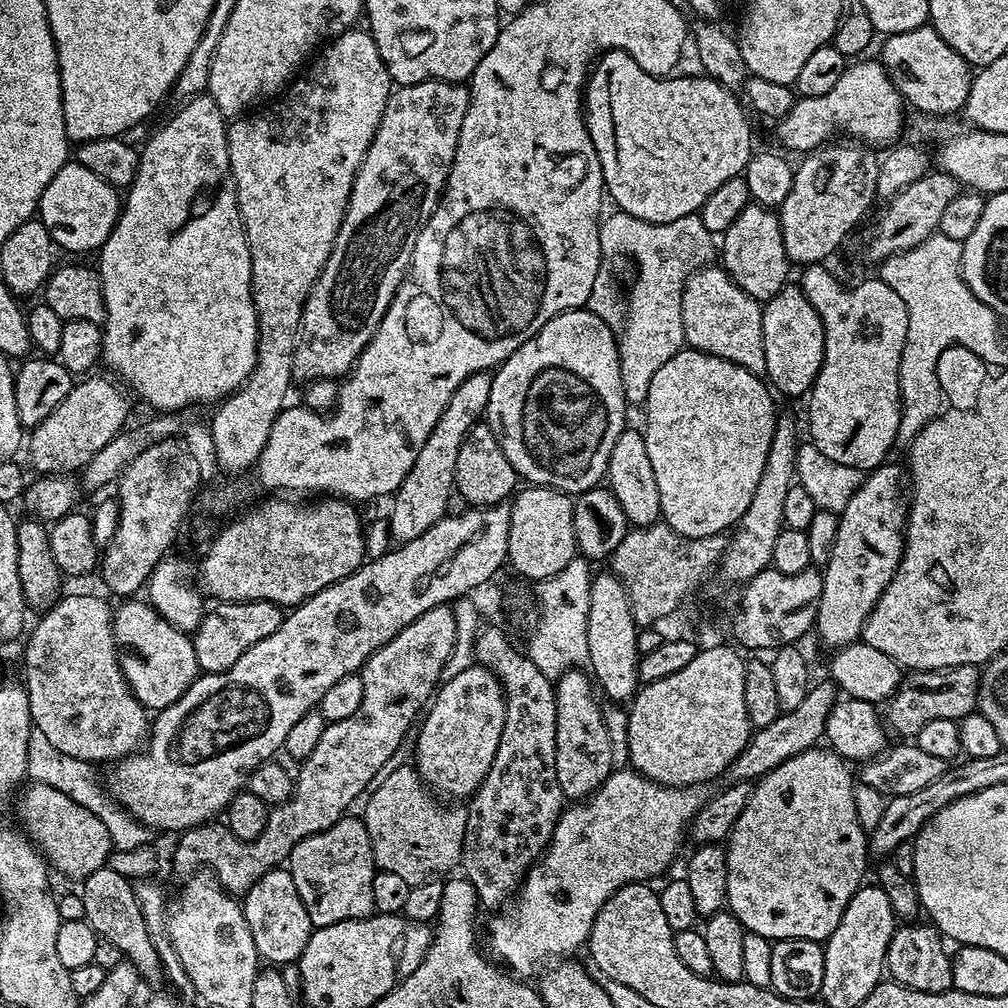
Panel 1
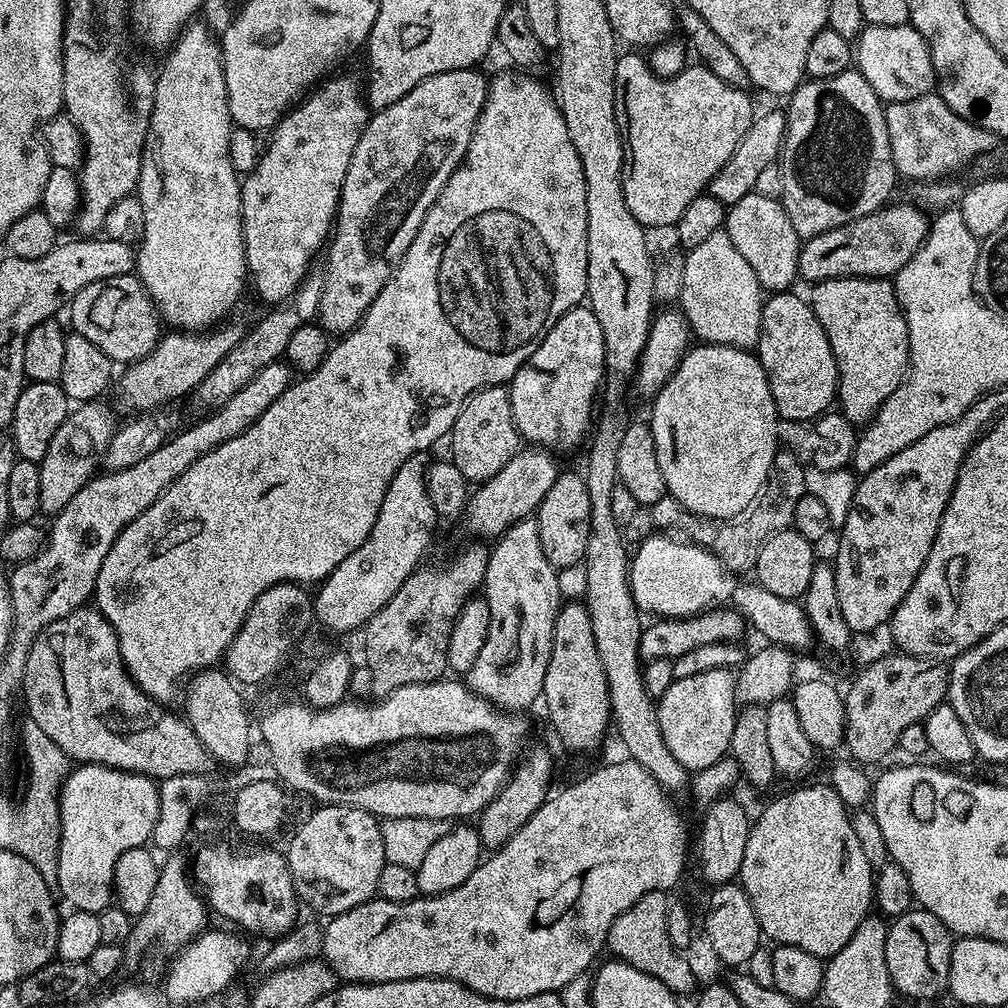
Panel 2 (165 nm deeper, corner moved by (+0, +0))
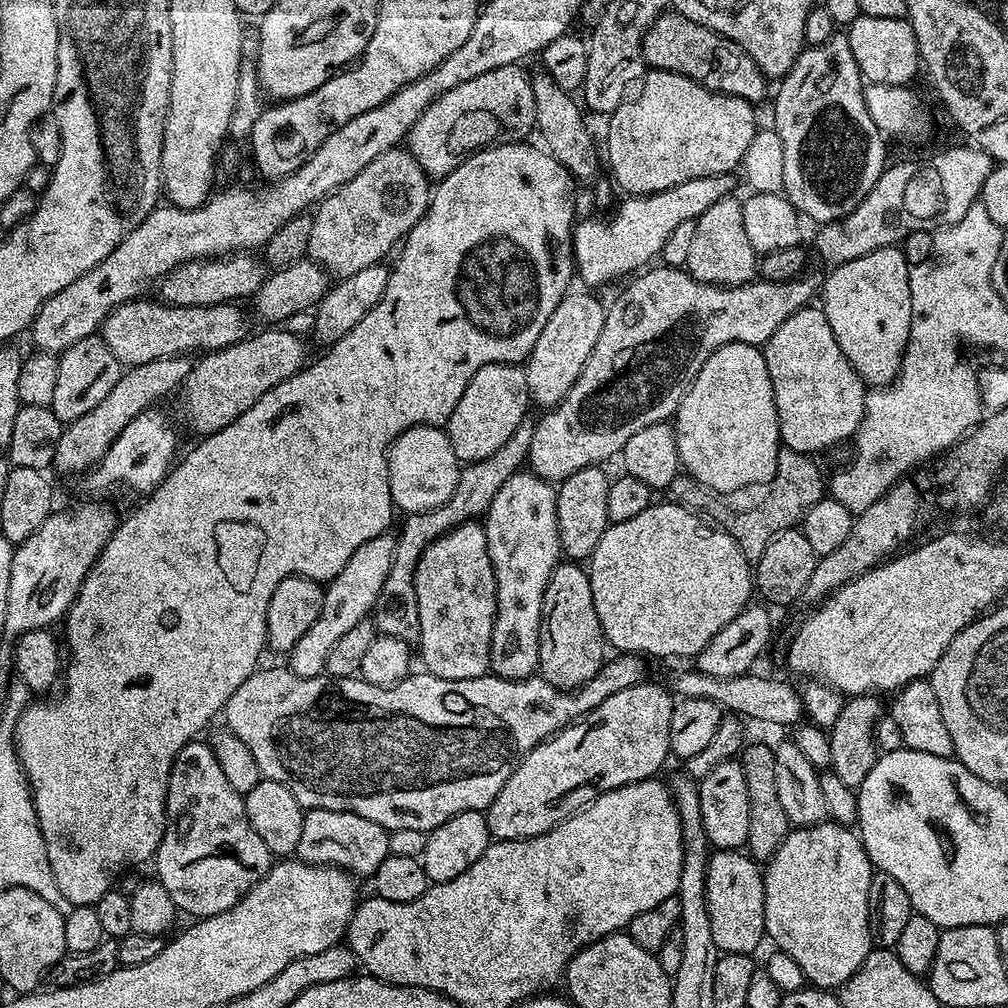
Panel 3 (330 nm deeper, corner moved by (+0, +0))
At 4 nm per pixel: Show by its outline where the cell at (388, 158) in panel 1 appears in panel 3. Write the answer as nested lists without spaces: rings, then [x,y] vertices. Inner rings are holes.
[[[520,64],[498,66],[498,70],[478,74],[478,78],[446,90],[426,106],[422,118],[414,122],[407,134],[406,147],[429,178],[448,176],[467,156],[489,147],[495,140],[520,142],[533,135],[536,107],[532,76],[522,69]]]

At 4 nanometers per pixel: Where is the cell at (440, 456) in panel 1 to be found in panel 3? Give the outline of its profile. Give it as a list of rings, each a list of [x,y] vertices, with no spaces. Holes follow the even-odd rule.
[[[392,534],[362,542],[362,546],[350,554],[350,562],[342,566],[333,580],[327,581],[318,622],[314,622],[314,626],[310,626],[310,630],[306,630],[306,634],[302,634],[302,638],[294,642],[291,652],[287,653],[286,664],[291,672],[302,678],[321,675],[326,669],[326,658],[330,658],[330,650],[334,650],[334,642],[343,638],[357,622],[369,619],[378,602],[378,594],[382,594],[382,582],[386,582],[386,574],[390,574],[395,545],[396,538]]]

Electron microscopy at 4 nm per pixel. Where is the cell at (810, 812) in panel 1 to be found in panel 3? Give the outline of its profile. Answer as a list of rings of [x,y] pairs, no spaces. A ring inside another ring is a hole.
[[[835,822],[811,824],[808,828],[793,827],[772,859],[767,861],[762,872],[767,939],[773,940],[779,951],[790,954],[790,958],[802,966],[804,979],[811,987],[838,990],[871,954],[874,945],[868,925],[868,895],[873,871],[859,835],[851,827]]]

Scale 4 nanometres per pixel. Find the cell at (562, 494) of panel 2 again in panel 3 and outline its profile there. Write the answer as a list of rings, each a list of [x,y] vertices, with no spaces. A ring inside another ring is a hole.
[[[600,466],[583,468],[578,470],[578,474],[570,474],[570,478],[559,481],[556,488],[560,550],[569,561],[587,561],[592,555],[594,546],[598,546],[602,534],[608,529],[606,490],[610,483],[610,476],[607,476],[604,470]]]

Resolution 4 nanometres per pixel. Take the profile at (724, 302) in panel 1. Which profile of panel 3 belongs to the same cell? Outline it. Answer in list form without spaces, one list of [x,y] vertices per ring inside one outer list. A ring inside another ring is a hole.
[[[735,195],[722,198],[696,220],[694,239],[690,241],[690,255],[686,258],[686,271],[696,280],[707,284],[750,284],[758,276],[758,254],[746,238],[742,224],[743,203]]]

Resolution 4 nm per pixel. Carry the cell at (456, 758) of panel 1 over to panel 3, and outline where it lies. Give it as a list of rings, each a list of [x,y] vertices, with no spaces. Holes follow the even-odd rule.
[[[521,470],[506,478],[502,482],[502,490],[494,494],[494,502],[490,502],[486,515],[483,517],[484,533],[490,550],[490,562],[494,566],[494,578],[496,579],[496,617],[494,618],[494,630],[490,640],[490,658],[487,663],[491,671],[497,676],[507,680],[525,680],[528,676],[537,675],[540,666],[540,619],[542,618],[542,606],[544,605],[544,591],[550,582],[552,572],[556,565],[561,563],[562,553],[560,550],[560,535],[558,534],[558,506],[556,505],[556,488],[541,476],[531,470]]]

